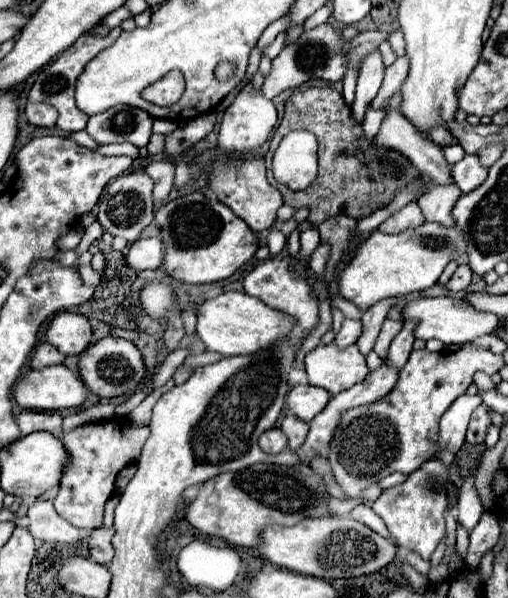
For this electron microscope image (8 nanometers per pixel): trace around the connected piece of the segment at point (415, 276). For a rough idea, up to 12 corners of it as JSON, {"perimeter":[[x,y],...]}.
{"perimeter":[[456,225],[372,231],[340,271],[366,311],[436,285],[466,259]]}

